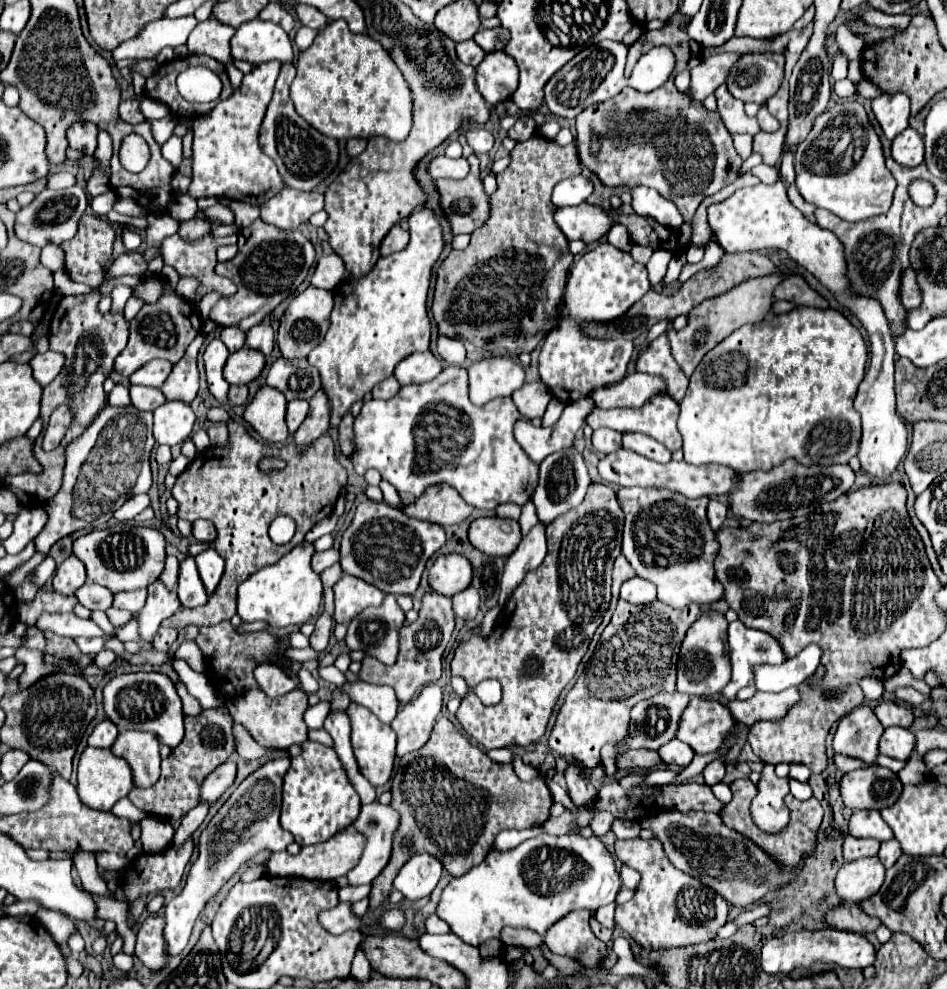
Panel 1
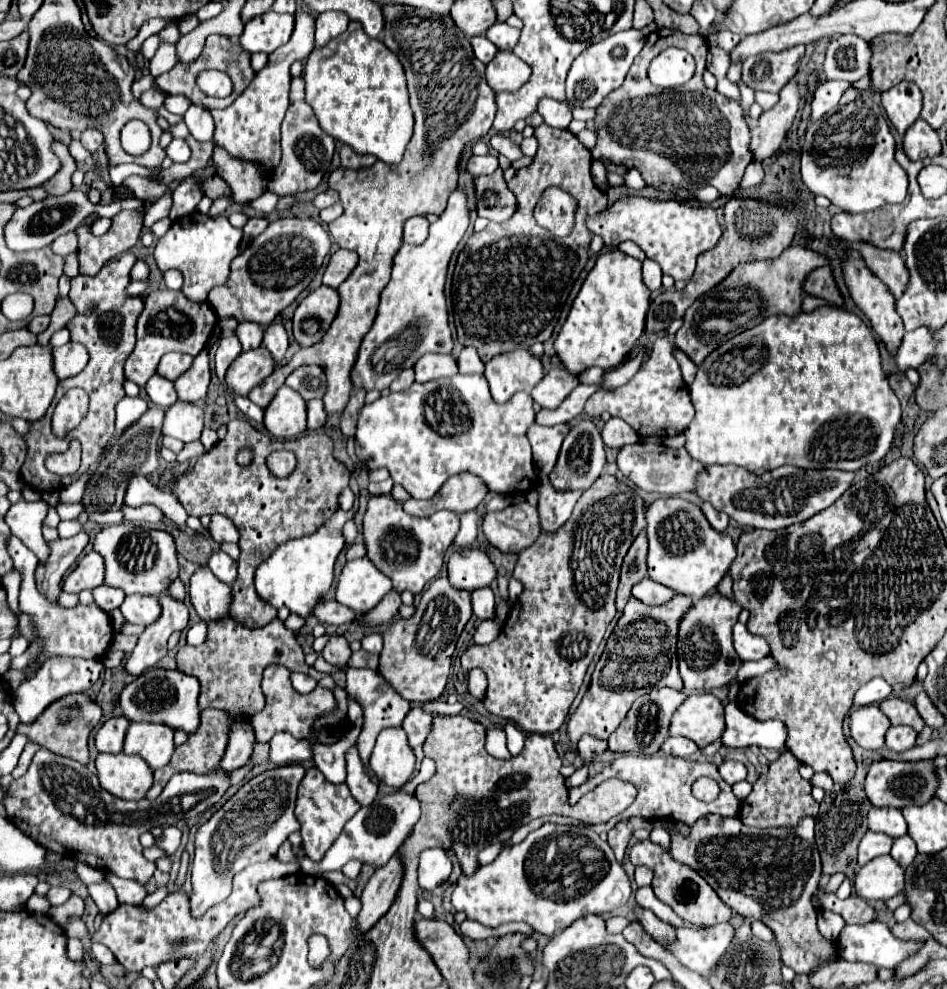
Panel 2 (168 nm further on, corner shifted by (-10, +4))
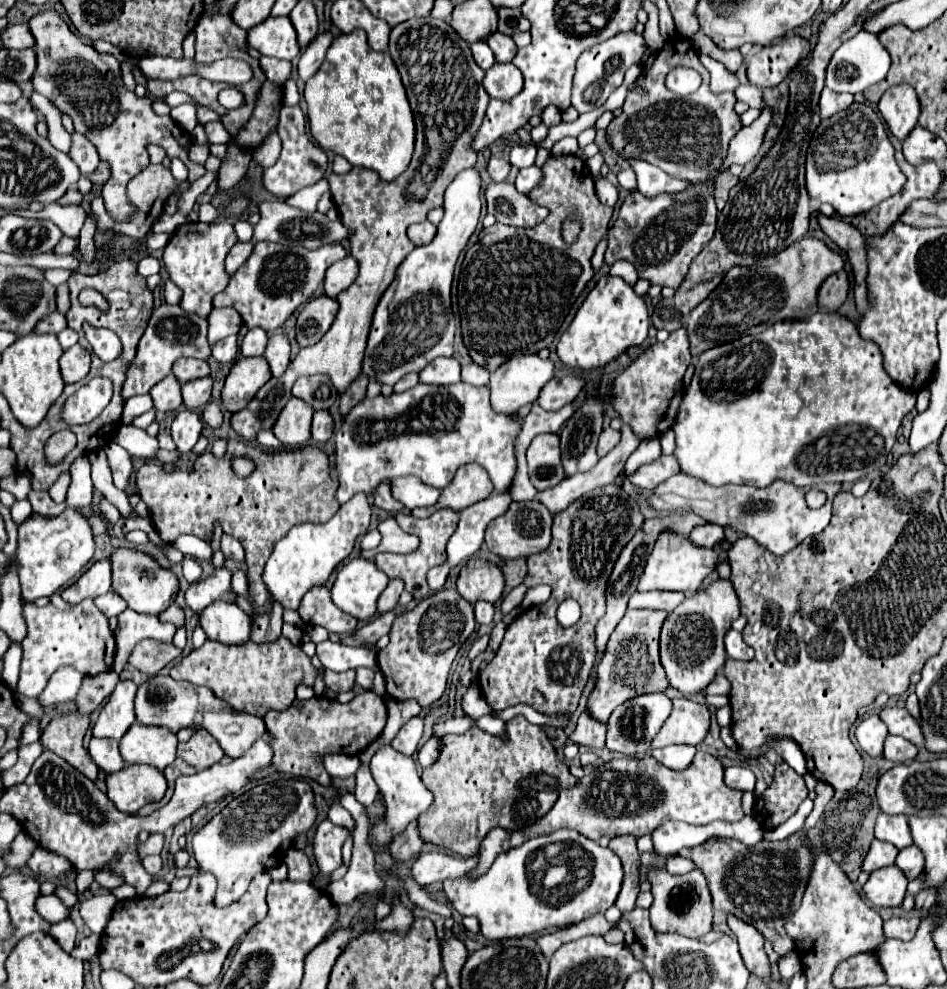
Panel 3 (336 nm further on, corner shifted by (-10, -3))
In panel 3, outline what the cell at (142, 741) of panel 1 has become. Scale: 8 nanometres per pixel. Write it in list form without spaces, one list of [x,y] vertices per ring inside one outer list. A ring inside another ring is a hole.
[[[135,722],[119,740],[119,752],[127,764],[149,764],[163,772],[177,758],[177,736],[163,726]]]

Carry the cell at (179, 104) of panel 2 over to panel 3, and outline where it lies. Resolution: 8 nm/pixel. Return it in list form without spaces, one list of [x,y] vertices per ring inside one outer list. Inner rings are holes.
[[[181,104],[181,106],[175,106],[171,108],[171,118],[185,130],[185,132],[191,132],[197,124],[197,116],[195,116],[195,106],[191,104]]]

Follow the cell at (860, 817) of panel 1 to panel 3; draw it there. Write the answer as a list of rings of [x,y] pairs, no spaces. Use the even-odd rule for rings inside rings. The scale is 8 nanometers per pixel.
[[[879,814],[879,816],[877,816],[877,824],[875,824],[875,838],[877,838],[877,840],[891,842],[891,844],[895,844],[899,850],[913,844],[905,816]]]

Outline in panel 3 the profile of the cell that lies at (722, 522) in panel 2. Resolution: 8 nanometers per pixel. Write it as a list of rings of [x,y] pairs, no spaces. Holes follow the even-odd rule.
[[[709,522],[695,526],[689,536],[691,536],[691,540],[695,540],[695,544],[705,546],[705,548],[713,548],[717,542],[721,542],[725,538],[723,528],[717,524],[709,524]]]

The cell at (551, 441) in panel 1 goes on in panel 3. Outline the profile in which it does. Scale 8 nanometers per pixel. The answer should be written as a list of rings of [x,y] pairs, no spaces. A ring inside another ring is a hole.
[[[539,434],[527,448],[529,478],[537,490],[553,488],[563,480],[563,468],[559,458],[559,436]]]

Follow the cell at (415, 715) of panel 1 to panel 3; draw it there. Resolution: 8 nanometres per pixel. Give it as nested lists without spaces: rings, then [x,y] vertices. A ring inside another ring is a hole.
[[[411,718],[393,738],[391,746],[407,756],[413,756],[419,750],[419,740],[423,736],[423,718]]]

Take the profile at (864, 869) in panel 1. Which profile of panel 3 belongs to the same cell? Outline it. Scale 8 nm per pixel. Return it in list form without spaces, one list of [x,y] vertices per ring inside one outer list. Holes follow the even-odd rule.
[[[893,864],[871,872],[869,880],[863,886],[863,892],[873,906],[893,908],[901,906],[907,892],[907,882],[909,880],[905,878],[905,874]]]

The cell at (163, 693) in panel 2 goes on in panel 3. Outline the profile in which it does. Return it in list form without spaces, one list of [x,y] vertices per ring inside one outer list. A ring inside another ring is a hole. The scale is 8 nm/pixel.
[[[157,674],[155,678],[147,678],[135,696],[135,714],[137,722],[153,724],[153,726],[167,726],[171,732],[179,732],[181,728],[203,728],[211,732],[211,736],[219,742],[225,755],[231,759],[243,756],[263,734],[265,724],[263,718],[247,716],[245,712],[235,712],[227,708],[223,700],[215,698],[213,692],[205,686],[197,686],[185,680],[173,680],[171,676]]]

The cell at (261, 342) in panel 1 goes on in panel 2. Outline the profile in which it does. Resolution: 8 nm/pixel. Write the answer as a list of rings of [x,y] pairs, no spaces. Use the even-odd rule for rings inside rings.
[[[271,323],[265,329],[265,337],[263,337],[263,345],[269,349],[269,353],[273,355],[273,359],[277,363],[283,361],[287,347],[289,347],[289,339],[287,339],[287,331],[281,323]]]

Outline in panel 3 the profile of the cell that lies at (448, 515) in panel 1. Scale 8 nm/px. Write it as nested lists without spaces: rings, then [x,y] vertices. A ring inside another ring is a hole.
[[[469,464],[467,468],[459,468],[453,482],[441,490],[441,498],[437,500],[435,506],[415,508],[415,510],[411,510],[411,514],[415,518],[427,518],[441,508],[461,512],[467,506],[481,502],[483,498],[489,498],[491,492],[493,492],[493,484],[491,484],[487,472],[483,472],[483,468],[479,468],[477,464]]]

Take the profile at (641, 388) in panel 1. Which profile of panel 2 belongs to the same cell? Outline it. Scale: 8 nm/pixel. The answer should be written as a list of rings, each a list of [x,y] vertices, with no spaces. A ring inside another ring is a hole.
[[[593,367],[593,369],[585,369],[585,371],[579,375],[579,381],[591,385],[591,383],[601,383],[601,377],[603,377],[603,369]]]

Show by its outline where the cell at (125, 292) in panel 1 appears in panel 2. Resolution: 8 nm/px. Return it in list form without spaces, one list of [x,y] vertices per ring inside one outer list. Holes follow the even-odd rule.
[[[137,259],[135,265],[133,265],[133,269],[131,269],[131,279],[133,281],[141,281],[141,279],[147,279],[147,277],[149,277],[147,263],[143,259]]]

